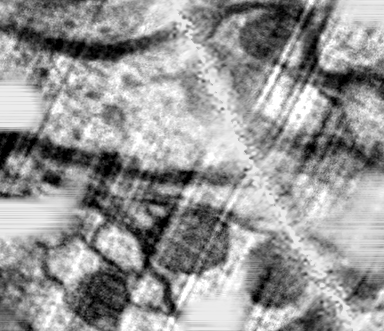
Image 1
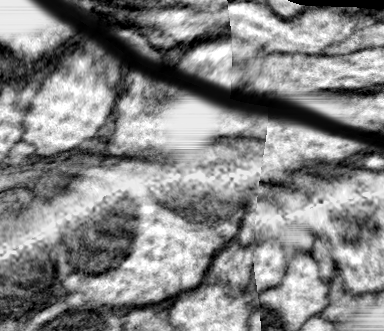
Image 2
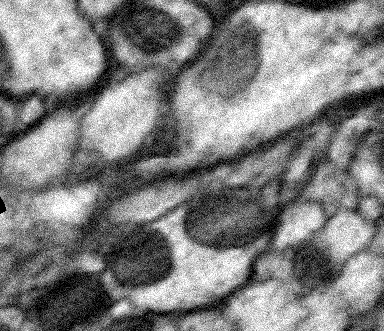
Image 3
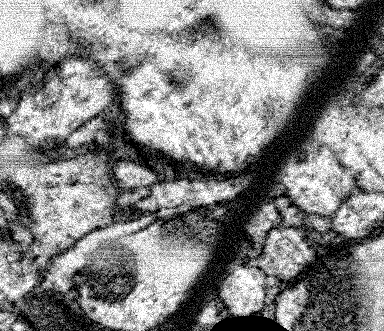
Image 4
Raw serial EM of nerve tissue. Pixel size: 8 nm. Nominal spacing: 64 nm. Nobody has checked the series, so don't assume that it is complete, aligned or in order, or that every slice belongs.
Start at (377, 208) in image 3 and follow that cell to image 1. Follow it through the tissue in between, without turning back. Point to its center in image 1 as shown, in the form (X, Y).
(49, 238)

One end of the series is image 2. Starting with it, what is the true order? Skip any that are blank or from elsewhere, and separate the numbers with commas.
2, 3, 1, 4

